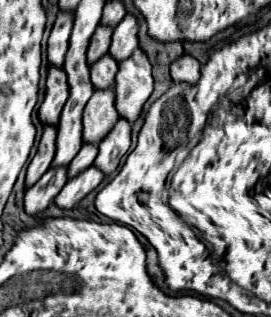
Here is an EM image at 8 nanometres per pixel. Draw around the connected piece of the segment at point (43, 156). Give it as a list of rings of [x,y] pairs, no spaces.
[[[44,126],[44,134],[42,134],[42,140],[40,140],[38,152],[28,166],[26,188],[34,186],[44,176],[44,172],[50,168],[50,164],[54,160],[54,152],[56,152],[56,128]]]

